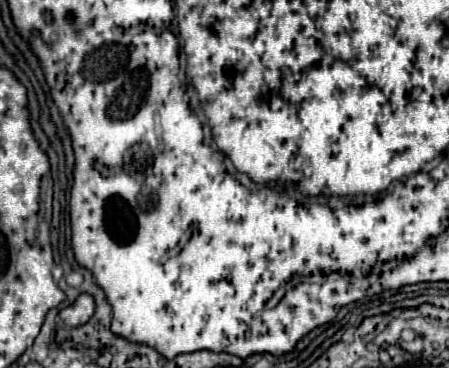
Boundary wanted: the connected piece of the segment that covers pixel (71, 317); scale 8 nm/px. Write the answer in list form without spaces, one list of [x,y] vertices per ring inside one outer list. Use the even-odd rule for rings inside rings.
[[[81,293],[73,305],[65,307],[59,311],[59,317],[65,321],[67,327],[79,327],[79,325],[85,325],[91,315],[95,311],[95,301],[91,295],[87,293]]]

